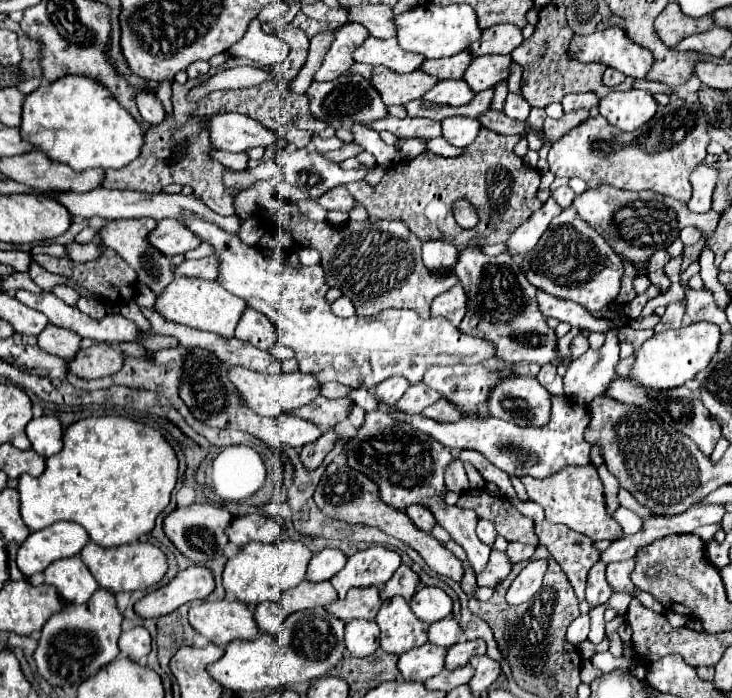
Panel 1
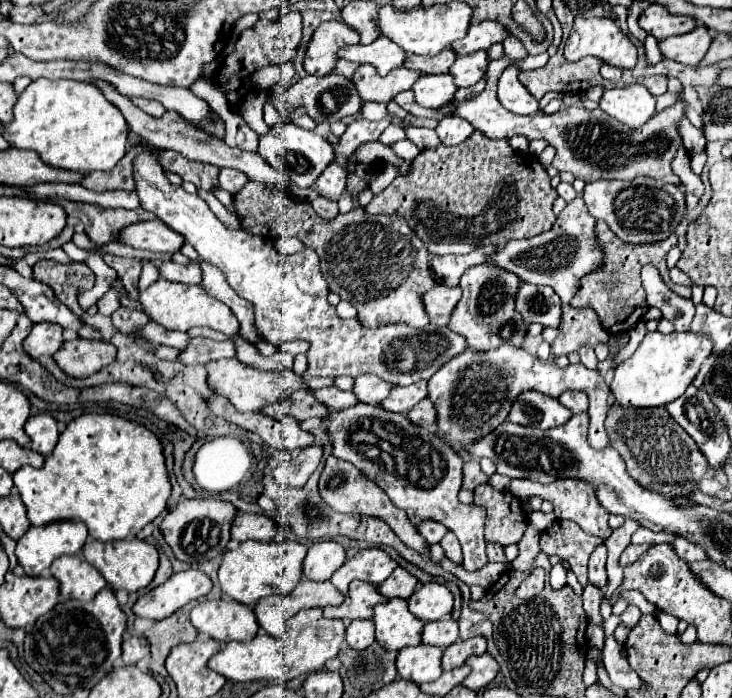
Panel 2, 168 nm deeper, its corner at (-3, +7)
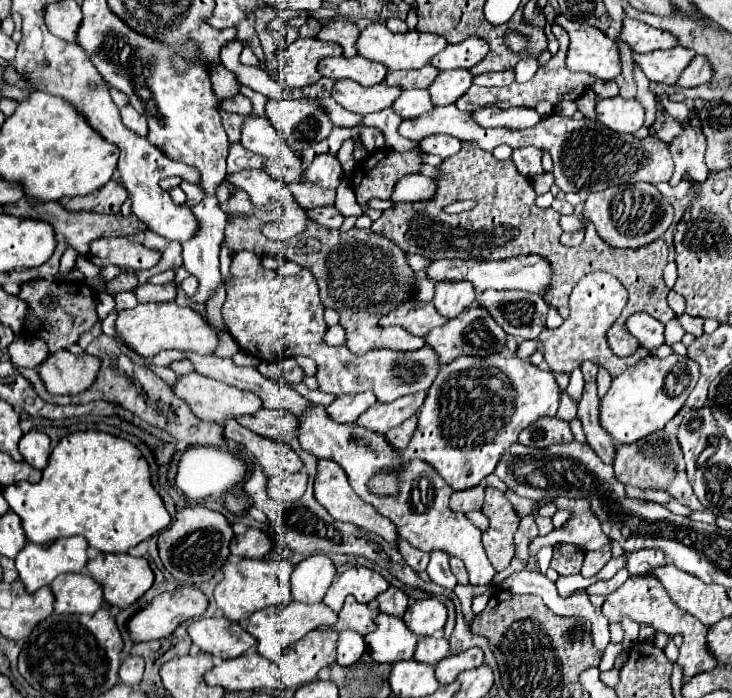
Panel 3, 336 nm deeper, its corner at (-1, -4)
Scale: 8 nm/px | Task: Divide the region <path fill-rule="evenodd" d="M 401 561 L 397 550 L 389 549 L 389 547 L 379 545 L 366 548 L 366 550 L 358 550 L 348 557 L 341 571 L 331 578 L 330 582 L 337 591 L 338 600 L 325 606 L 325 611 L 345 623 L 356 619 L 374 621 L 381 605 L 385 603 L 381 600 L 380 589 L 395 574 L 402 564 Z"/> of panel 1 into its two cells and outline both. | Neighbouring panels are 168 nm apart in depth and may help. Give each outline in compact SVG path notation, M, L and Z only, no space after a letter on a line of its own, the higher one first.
M385 546L361 549L348 557L345 566L330 582L337 591L338 599L345 598L354 587L377 587L381 589L400 567L397 550Z
M354 587L348 590L345 598L325 606L325 611L345 623L356 619L374 621L384 603L377 587Z

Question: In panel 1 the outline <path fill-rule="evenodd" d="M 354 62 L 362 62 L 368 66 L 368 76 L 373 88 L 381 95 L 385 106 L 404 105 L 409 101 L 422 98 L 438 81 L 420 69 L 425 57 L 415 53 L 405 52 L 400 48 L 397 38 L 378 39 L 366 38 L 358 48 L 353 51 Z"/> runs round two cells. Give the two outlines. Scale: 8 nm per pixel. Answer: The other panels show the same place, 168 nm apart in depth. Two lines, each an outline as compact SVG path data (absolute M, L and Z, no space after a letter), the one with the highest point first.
M368 37L353 51L353 60L355 63L366 64L368 68L381 65L392 72L405 74L420 69L426 59L424 56L402 50L395 37L389 39Z
M381 65L368 68L373 88L381 95L385 106L404 105L422 98L438 81L421 69L405 74L392 72Z

